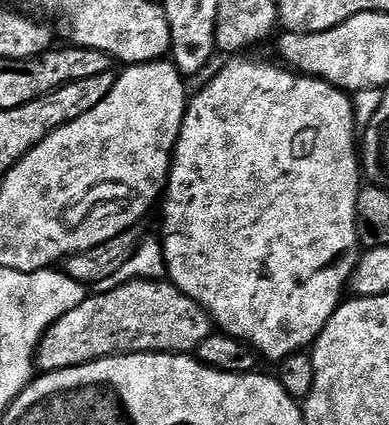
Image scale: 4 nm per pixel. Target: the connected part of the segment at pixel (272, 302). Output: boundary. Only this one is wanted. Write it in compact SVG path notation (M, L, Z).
M233 58L229 65L198 94L197 97L188 101L185 109L185 117L181 123L181 133L177 139L177 145L173 148L173 163L169 166L169 179L167 187L163 193L163 205L165 204L165 270L171 283L182 292L183 295L191 297L196 304L200 304L209 314L210 321L217 324L222 333L226 336L233 336L248 344L254 352L265 356L272 362L280 362L288 358L291 354L308 349L317 336L325 328L325 323L335 314L335 310L342 303L343 295L349 283L349 278L353 274L353 267L357 264L359 255L359 237L357 234L357 196L363 187L363 164L359 159L359 140L355 135L354 125L354 101L350 93L337 88L334 84L328 84L325 80L317 80L313 76L302 76L293 70L286 70L280 63L268 64L265 60L241 60L245 58Z

